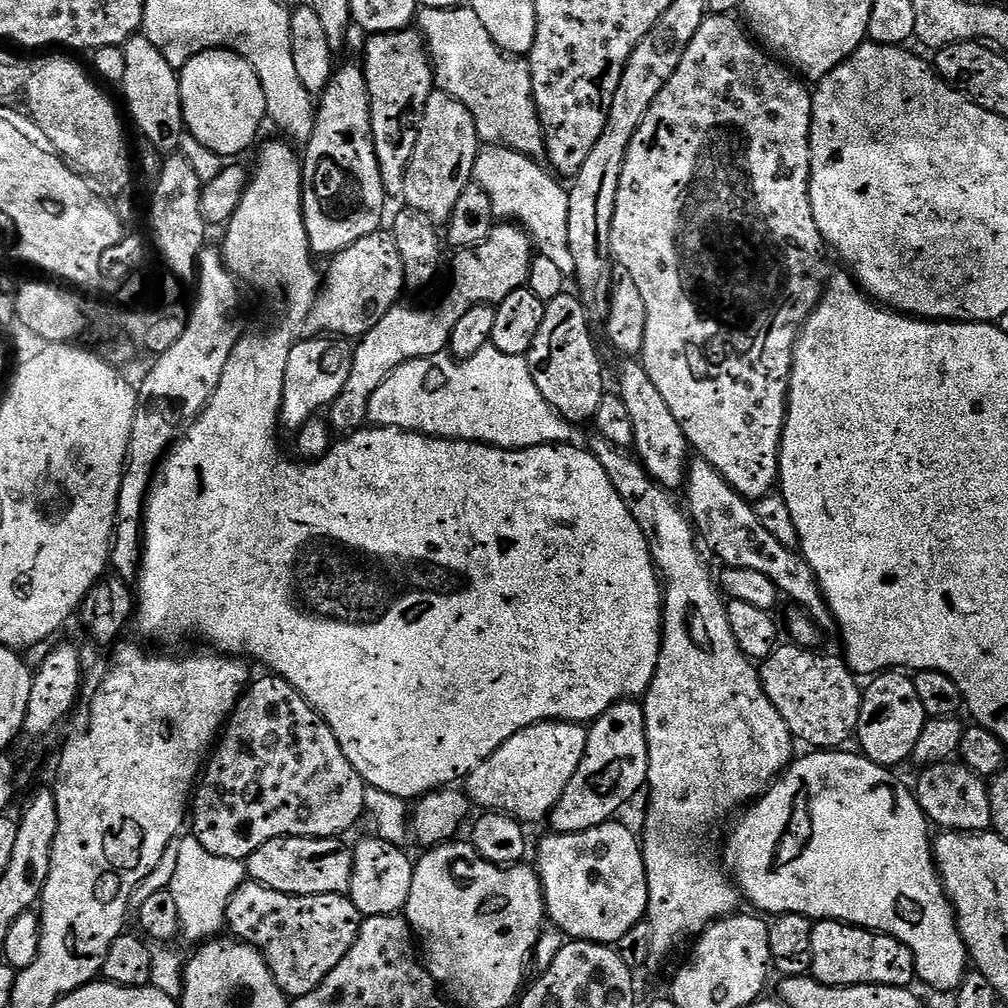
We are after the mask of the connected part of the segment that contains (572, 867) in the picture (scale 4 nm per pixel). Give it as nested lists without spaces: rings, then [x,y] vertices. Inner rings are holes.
[[[601,822],[581,832],[552,832],[536,852],[534,864],[540,874],[540,885],[544,887],[547,919],[572,940],[612,946],[622,938],[622,934],[626,934],[626,930],[630,930],[630,926],[645,919],[648,911],[648,879],[642,840],[626,825],[616,823]]]

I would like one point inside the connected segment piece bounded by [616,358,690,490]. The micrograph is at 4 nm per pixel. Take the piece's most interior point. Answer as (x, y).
(661, 446)

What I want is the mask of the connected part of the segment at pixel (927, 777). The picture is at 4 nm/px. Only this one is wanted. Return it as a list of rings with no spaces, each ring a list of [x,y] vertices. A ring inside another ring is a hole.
[[[949,762],[930,764],[914,783],[916,800],[920,809],[937,829],[949,832],[987,832],[992,826],[988,785],[965,764]]]

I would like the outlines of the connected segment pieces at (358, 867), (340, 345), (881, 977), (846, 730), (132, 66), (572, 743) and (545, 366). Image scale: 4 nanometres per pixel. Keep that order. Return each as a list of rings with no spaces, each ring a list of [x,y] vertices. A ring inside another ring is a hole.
[[[379,838],[360,840],[354,844],[352,854],[352,881],[347,895],[358,906],[361,917],[394,916],[403,913],[410,898],[413,861],[401,845],[391,844]]]
[[[316,338],[293,343],[284,361],[284,401],[280,422],[286,429],[298,430],[309,417],[327,409],[342,394],[346,378],[350,378],[353,345],[344,338]]]
[[[822,920],[812,925],[811,975],[823,984],[885,984],[909,987],[917,979],[914,954],[893,936],[869,932],[855,924]]]
[[[781,643],[759,665],[766,698],[770,698],[774,710],[782,714],[797,741],[805,740],[816,750],[836,750],[847,745],[844,743],[853,739],[858,726],[861,681],[839,655],[823,656],[820,650],[785,643]]]
[[[143,34],[129,38],[122,46],[126,54],[126,78],[122,85],[124,100],[128,103],[128,112],[136,123],[136,128],[163,154],[177,151],[186,134],[184,111],[180,97],[180,77],[177,69],[162,58],[158,46],[150,42]]]
[[[540,721],[507,739],[466,778],[464,792],[479,809],[510,813],[521,823],[544,819],[557,804],[585,752],[588,731],[575,721]]]
[[[560,295],[545,303],[542,326],[538,326],[538,334],[526,357],[534,386],[538,386],[542,398],[573,426],[579,426],[583,420],[591,421],[606,394],[604,368],[591,330],[588,309],[579,295]]]

